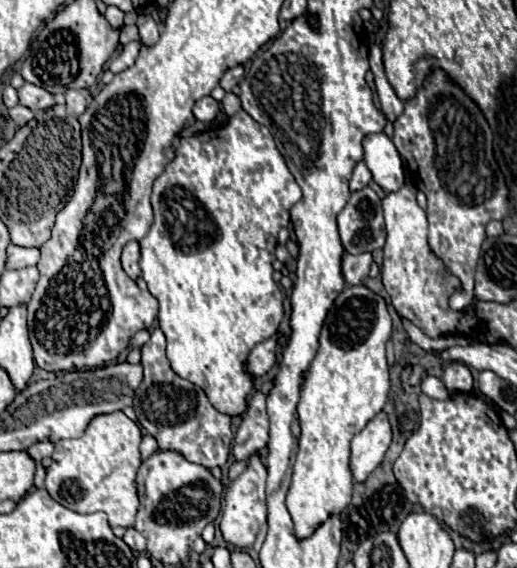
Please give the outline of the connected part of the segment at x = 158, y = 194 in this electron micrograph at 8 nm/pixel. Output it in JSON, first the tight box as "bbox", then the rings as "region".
{"bbox":[139,110,301,416],"region":[[[243,110],[219,130],[181,138],[175,158],[153,182],[153,224],[139,242],[139,268],[159,302],[157,320],[167,338],[167,358],[181,378],[201,386],[211,404],[229,416],[245,412],[245,400],[253,392],[253,380],[243,370],[249,350],[271,338],[285,314],[281,290],[273,280],[273,252],[277,232],[289,226],[289,210],[299,200],[301,188],[275,148],[271,132]]]}

